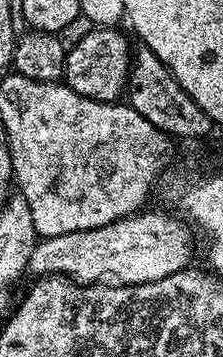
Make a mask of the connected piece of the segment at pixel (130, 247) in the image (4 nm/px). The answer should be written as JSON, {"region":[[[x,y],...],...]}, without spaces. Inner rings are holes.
{"region":[[[148,210],[127,215],[98,229],[40,239],[34,257],[28,262],[28,271],[36,277],[67,275],[82,284],[134,285],[162,281],[162,277],[170,277],[170,273],[185,270],[192,259],[193,228],[183,218],[175,219],[164,211]]]}

